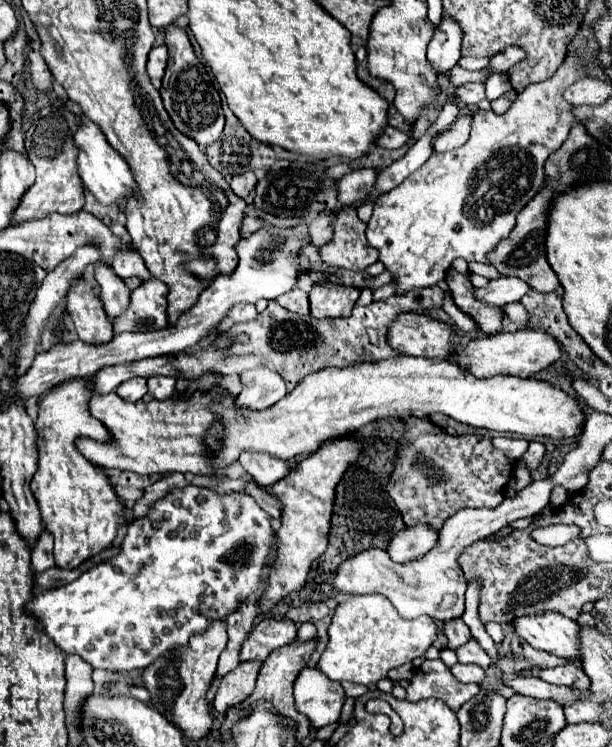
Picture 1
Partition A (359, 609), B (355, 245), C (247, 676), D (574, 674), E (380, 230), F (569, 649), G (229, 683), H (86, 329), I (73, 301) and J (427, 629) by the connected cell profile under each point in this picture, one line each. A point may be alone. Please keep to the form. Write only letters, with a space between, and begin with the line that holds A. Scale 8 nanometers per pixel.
A J
B
C G
D
E
F
H I

